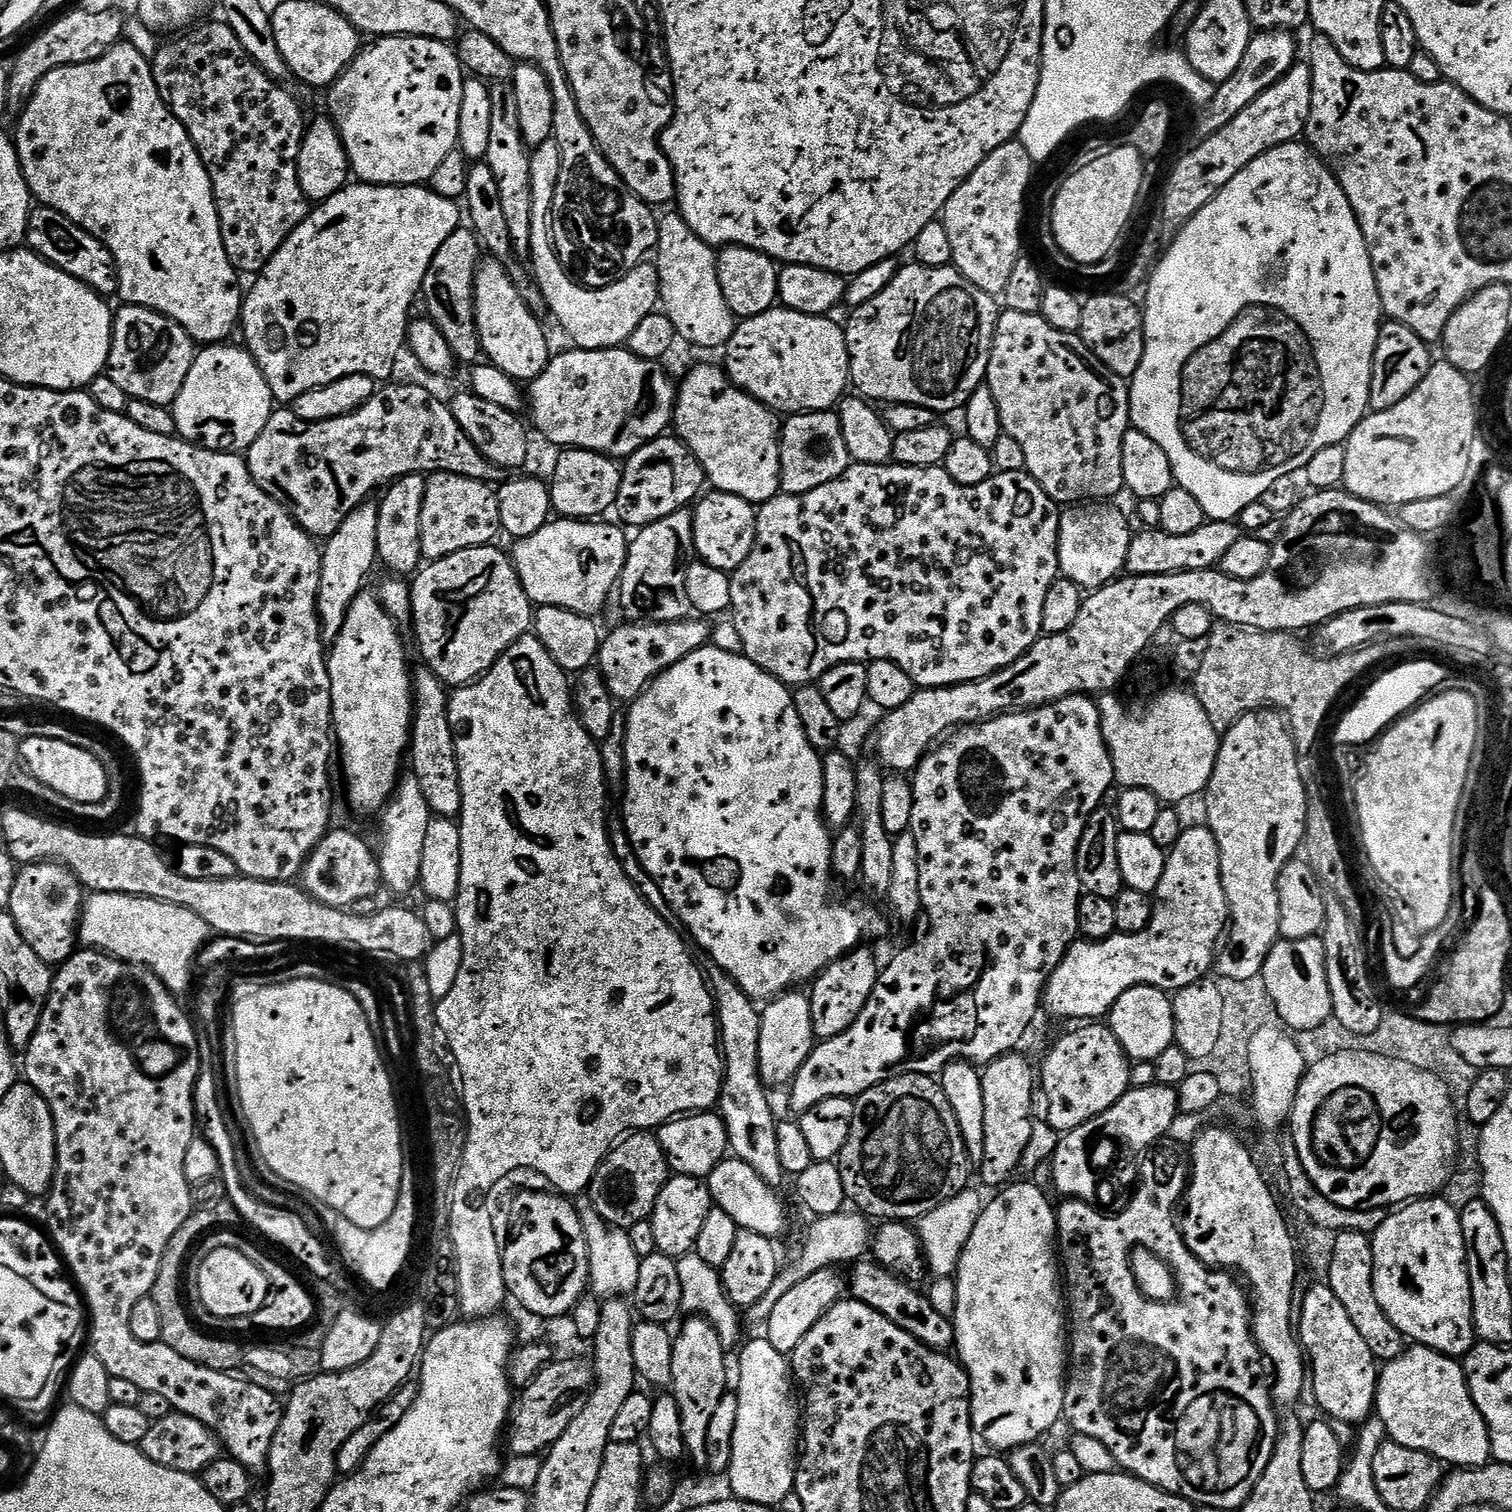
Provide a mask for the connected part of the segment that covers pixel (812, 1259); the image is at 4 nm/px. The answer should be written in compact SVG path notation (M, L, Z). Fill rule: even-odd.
M845 1210L838 1214L813 1219L811 1222L813 1224L808 1228L808 1237L805 1238L800 1253L789 1264L785 1263L781 1267L770 1290L766 1290L766 1294L762 1294L762 1298L753 1308L747 1309L746 1316L749 1316L750 1319L760 1320L760 1322L767 1321L770 1310L774 1310L774 1302L778 1302L778 1298L782 1298L782 1294L794 1290L794 1286L798 1286L798 1282L806 1282L806 1278L818 1274L818 1270L841 1266L840 1264L852 1266L856 1261L865 1259L869 1255L870 1245L874 1239L874 1228L873 1225L868 1225L871 1224L869 1217L859 1211Z

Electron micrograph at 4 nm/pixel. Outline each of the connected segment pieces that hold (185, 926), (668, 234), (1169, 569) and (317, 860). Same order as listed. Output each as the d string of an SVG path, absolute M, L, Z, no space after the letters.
M113 892L91 893L84 901L78 925L78 940L79 943L81 940L81 945L148 968L173 994L187 990L188 983L192 980L192 963L208 936L210 937L210 929L206 922L182 906Z
M670 211L659 219L659 242L654 258L659 274L662 310L674 322L681 341L686 340L700 348L723 349L733 336L737 321L718 283L717 251L697 236L679 211Z
M1208 520L1198 530L1184 535L1170 535L1160 529L1146 529L1140 534L1133 535L1125 571L1129 575L1149 576L1216 568L1227 551L1235 542L1240 541L1243 535L1244 531L1240 524L1229 520Z
M333 827L308 855L302 873L302 887L318 902L331 908L351 909L371 901L372 895L382 887L380 862L373 845L371 848L356 832Z

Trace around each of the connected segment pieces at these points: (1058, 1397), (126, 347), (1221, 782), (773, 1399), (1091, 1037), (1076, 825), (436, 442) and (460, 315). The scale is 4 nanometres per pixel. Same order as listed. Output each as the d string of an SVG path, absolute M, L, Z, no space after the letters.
M1009 1183L995 1193L992 1201L985 1203L980 1210L980 1217L974 1226L974 1234L970 1234L970 1242L962 1250L962 1258L954 1273L957 1286L956 1312L954 1327L956 1338L954 1352L959 1363L968 1373L970 1390L972 1391L972 1427L989 1444L992 1450L1011 1450L1021 1448L1024 1444L1035 1444L1048 1435L1050 1426L1064 1416L1064 1385L1066 1369L1070 1364L1070 1324L1066 1319L1066 1296L1062 1291L1062 1276L1058 1271L1058 1248L1054 1243L1056 1234L1056 1208L1048 1201L1048 1196L1036 1184Z
M121 303L119 307L112 318L112 345L106 375L114 378L116 385L122 386L122 390L126 390L128 397L133 400L154 402L163 408L171 406L182 390L182 382L186 382L186 374L190 374L190 366L198 351L196 341L186 334L186 330L182 330L182 326L178 326L178 322L166 318L161 312L137 304Z
M1275 710L1248 713L1232 724L1221 737L1214 774L1205 788L1203 800L1208 818L1206 826L1214 834L1220 851L1222 886L1228 897L1240 896L1240 904L1233 903L1230 908L1230 931L1226 936L1228 949L1225 952L1223 949L1214 961L1215 971L1220 971L1223 979L1246 982L1246 978L1259 977L1270 950L1281 939L1278 878L1301 851L1306 830L1308 799L1299 758L1292 729L1288 727L1287 719Z
M767 1338L746 1344L739 1349L740 1381L734 1384L738 1422L734 1426L734 1450L726 1479L735 1499L780 1506L796 1487L802 1408L797 1393L792 1393L794 1377L789 1357L774 1350Z
M1088 1022L1083 1026L1076 1026L1073 1032L1068 1032L1048 1052L1044 1060L1044 1096L1048 1099L1048 1116L1046 1122L1057 1134L1073 1132L1095 1116L1100 1116L1118 1098L1122 1098L1132 1082L1130 1061L1124 1055L1124 1047L1111 1028L1100 1022Z
M1091 695L1067 696L1055 700L1053 704L1044 704L1041 708L1013 710L1002 716L993 716L983 724L970 724L953 731L943 742L937 743L920 761L911 777L913 790L913 813L910 815L910 834L918 846L918 886L922 889L923 915L928 916L932 929L928 936L920 940L920 945L912 944L904 948L888 965L883 965L877 975L876 985L858 1018L842 1034L829 1040L820 1040L812 1049L810 1058L798 1070L791 1082L793 1113L810 1110L818 1102L835 1096L855 1098L876 1084L901 1072L917 1072L923 1076L935 1077L943 1072L947 1064L955 1060L967 1060L977 1066L987 1066L1000 1056L1007 1056L1017 1047L1016 1043L1028 1032L1028 1027L1036 1020L1036 1011L1041 1011L1044 990L1068 947L1075 944L1080 936L1078 926L1078 906L1082 889L1076 855L1082 834L1088 825L1088 819L1097 808L1105 803L1104 795L1114 788L1116 771L1106 746L1102 732L1102 718L1099 703Z
M395 382L385 383L383 386L377 387L367 404L363 404L355 412L339 416L338 418L330 418L322 422L306 422L302 418L298 418L290 410L273 411L270 422L266 422L266 430L262 430L262 434L258 434L258 438L249 446L246 453L246 463L252 481L262 489L266 494L270 494L270 498L274 498L280 504L287 508L288 513L296 519L296 523L313 538L327 538L336 533L338 526L342 526L342 522L346 522L348 515L356 509L359 504L365 503L369 499L368 496L375 488L383 489L394 480L400 480L404 476L418 476L421 474L431 474L434 472L449 472L450 474L458 474L466 478L474 478L475 480L483 480L485 482L500 482L505 479L505 469L499 468L497 464L492 464L478 450L478 446L474 446L474 442L470 442L470 438L466 438L466 434L462 430L462 426L458 426L458 422L454 418L451 407L443 404L430 393L423 389L422 386L397 384Z
M471 227L457 228L446 242L438 249L438 254L430 262L430 270L426 270L426 278L422 289L422 304L428 307L427 319L442 330L446 342L450 342L450 350L456 355L461 365L472 366L481 359L482 349L480 335L476 325L476 269L482 263L482 242Z

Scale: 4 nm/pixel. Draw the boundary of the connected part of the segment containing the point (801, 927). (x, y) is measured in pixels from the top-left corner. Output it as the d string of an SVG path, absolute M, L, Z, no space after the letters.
M705 646L694 650L694 654L686 654L686 658L682 658L682 662L667 668L661 676L656 677L648 685L648 689L637 700L631 701L629 708L632 709L628 712L628 729L624 732L624 820L622 820L622 826L628 832L629 840L633 844L633 850L636 851L639 862L649 872L650 878L658 884L658 889L662 890L666 902L669 903L670 910L677 916L683 931L689 937L692 935L712 955L710 960L713 965L728 973L736 981L738 987L756 1002L767 1002L779 996L781 992L787 992L797 986L804 986L800 984L806 983L805 985L807 985L809 982L815 981L816 977L828 965L833 964L838 958L842 958L846 953L851 952L852 949L861 947L865 942L872 942L868 940L872 940L875 936L880 936L884 932L884 920L880 917L878 909L867 908L864 904L835 904L828 897L832 892L832 880L834 881L832 870L832 842L834 836L824 818L822 756L821 753L814 750L814 746L810 746L810 742L806 738L806 730L802 730L802 722L798 718L798 710L794 706L792 698L793 693L790 691L789 685L783 684L778 678L774 678L766 670L762 670L754 662L750 662L747 656L741 653L727 653L726 650L720 650L713 646Z

